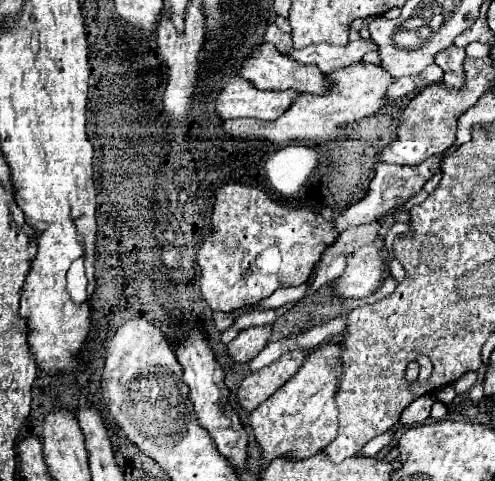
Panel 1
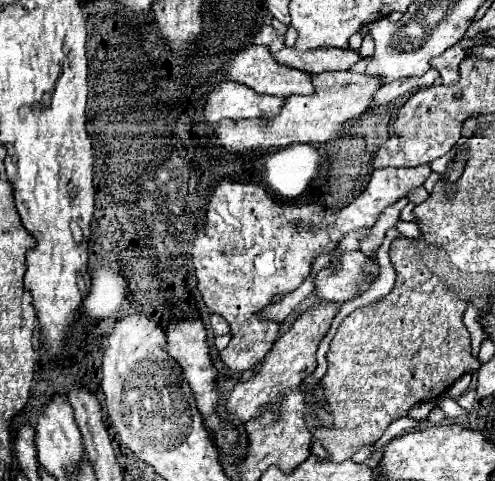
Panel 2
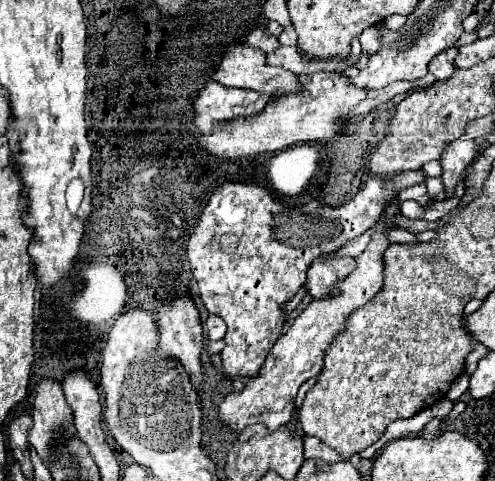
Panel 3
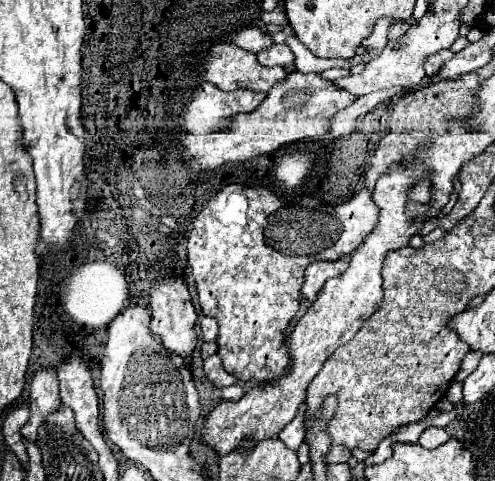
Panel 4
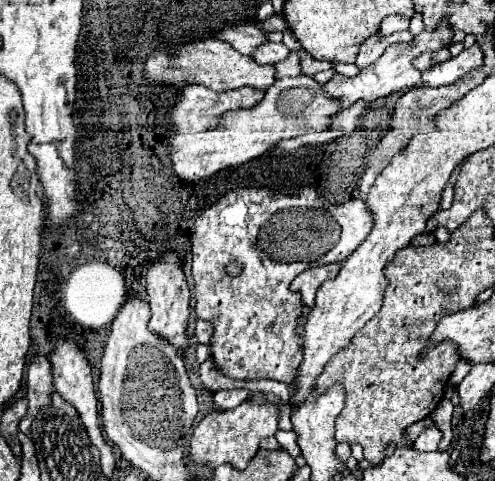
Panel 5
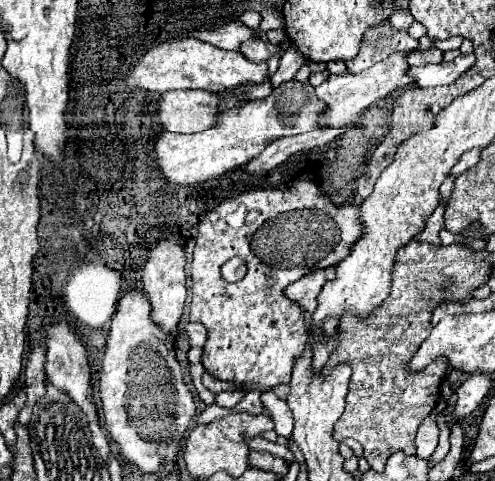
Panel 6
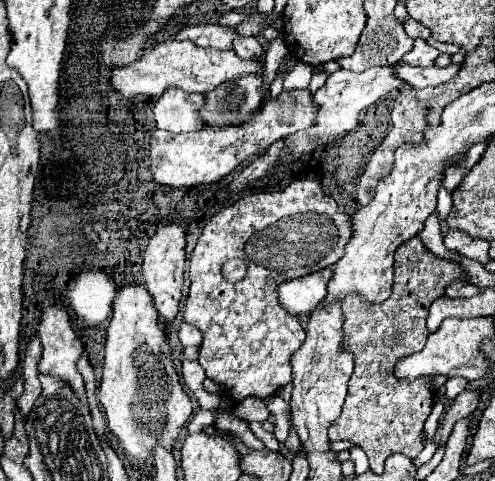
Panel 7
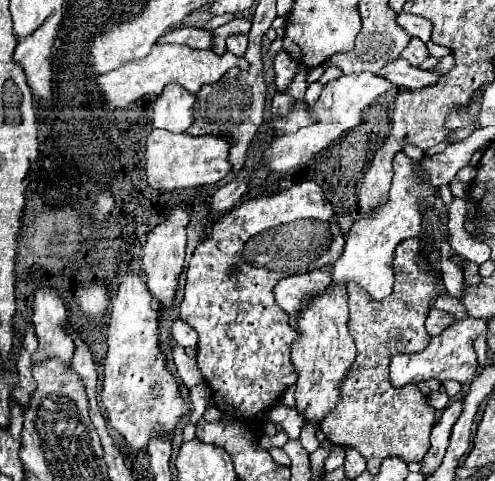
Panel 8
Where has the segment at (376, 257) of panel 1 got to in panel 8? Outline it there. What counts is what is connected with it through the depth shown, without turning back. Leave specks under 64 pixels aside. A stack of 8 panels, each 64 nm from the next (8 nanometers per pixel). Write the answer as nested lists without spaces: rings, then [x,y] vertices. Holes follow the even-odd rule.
[[[314,270],[314,272],[304,272],[304,274],[282,278],[274,286],[276,304],[290,316],[296,316],[302,308],[302,302],[308,300],[308,296],[316,296],[324,292],[328,282],[330,282],[328,270]]]

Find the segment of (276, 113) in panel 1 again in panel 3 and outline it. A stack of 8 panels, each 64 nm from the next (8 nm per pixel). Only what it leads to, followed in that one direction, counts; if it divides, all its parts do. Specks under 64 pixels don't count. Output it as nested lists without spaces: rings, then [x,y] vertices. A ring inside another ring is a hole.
[[[208,82],[200,90],[193,104],[194,126],[204,126],[216,120],[232,120],[236,116],[252,116],[264,110],[268,96],[242,90],[242,88],[224,88],[218,82]]]

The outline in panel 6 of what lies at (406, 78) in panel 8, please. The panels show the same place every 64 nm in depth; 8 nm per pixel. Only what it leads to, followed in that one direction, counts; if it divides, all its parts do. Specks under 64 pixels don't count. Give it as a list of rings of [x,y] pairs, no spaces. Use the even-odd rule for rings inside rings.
[[[458,56],[452,62],[442,62],[442,64],[428,64],[428,66],[418,66],[418,68],[408,68],[408,76],[416,82],[420,88],[428,86],[442,86],[442,84],[452,84],[460,74],[464,74],[472,64],[476,56]]]

